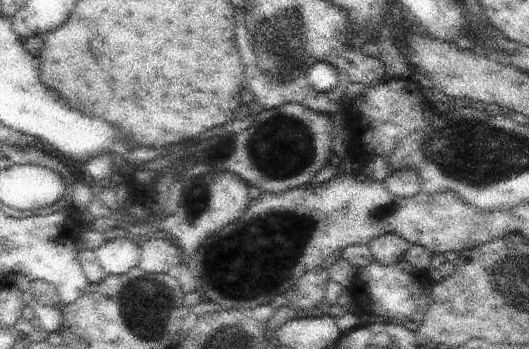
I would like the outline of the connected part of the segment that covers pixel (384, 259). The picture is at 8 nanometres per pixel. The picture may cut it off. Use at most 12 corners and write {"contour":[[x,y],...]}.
{"contour":[[388,232],[368,244],[373,259],[393,266],[411,243]]}

